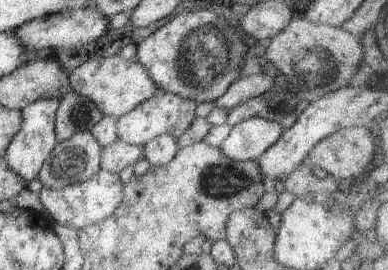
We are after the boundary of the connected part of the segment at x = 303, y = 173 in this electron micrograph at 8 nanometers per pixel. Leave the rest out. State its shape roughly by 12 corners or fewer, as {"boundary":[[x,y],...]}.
{"boundary":[[299,164],[283,179],[286,191],[299,197],[335,191],[339,184],[319,179],[312,164]]}

